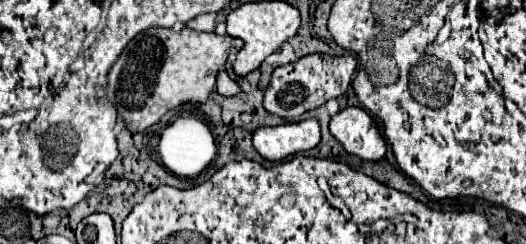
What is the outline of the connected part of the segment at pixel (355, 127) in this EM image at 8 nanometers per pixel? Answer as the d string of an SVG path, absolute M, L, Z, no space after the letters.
M345 107L331 117L331 135L361 159L379 161L385 157L385 139L373 117L361 107Z

